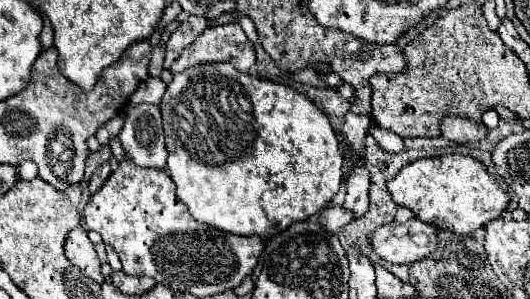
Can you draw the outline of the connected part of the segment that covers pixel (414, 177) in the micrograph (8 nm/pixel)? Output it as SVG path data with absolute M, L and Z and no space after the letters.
M458 153L408 163L388 183L388 191L396 205L408 207L420 221L464 235L498 219L510 201L480 161Z

